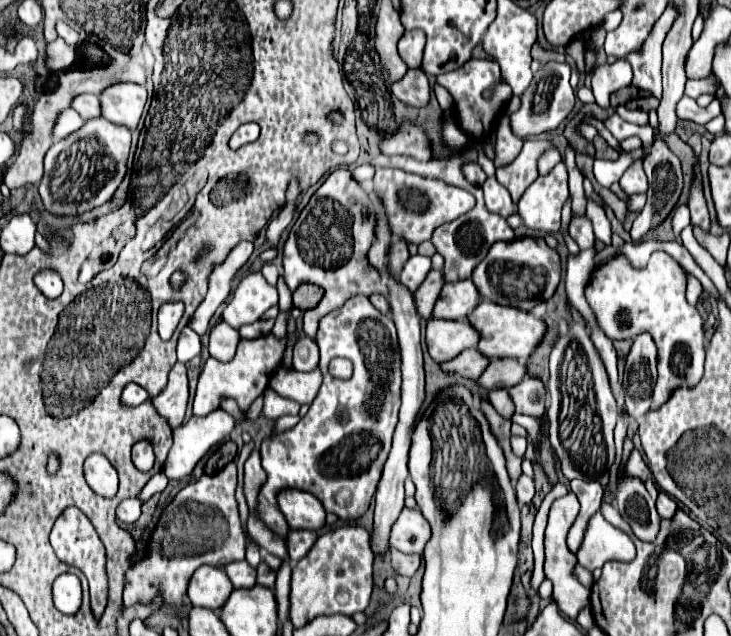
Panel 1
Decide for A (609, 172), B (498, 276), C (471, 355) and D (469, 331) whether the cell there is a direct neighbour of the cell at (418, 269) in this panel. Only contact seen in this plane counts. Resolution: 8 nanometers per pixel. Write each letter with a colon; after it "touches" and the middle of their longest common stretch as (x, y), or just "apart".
A: apart
B: apart
C: apart
D: apart

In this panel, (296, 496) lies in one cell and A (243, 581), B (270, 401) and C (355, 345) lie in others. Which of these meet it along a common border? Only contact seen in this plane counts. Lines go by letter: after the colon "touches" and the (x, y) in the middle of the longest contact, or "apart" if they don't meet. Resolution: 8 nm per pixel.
A: apart
B: apart
C: touches (297, 489)

